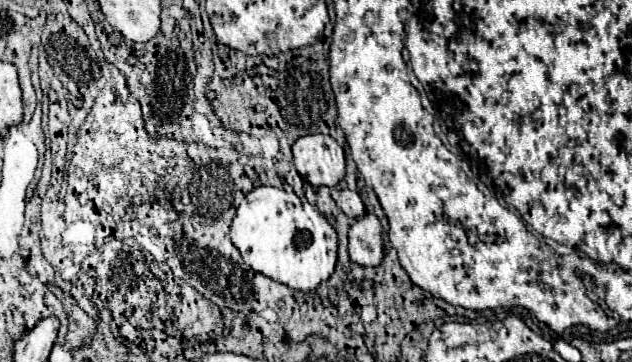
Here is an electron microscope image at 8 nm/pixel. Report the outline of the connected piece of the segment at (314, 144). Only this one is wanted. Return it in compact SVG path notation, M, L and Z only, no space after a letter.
M301 136L293 144L295 168L311 186L337 186L345 176L345 154L335 138Z

